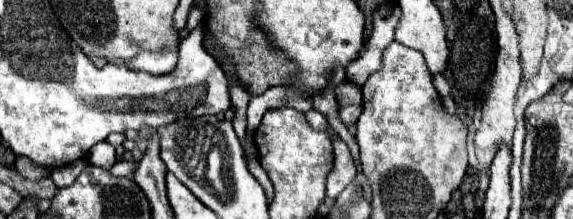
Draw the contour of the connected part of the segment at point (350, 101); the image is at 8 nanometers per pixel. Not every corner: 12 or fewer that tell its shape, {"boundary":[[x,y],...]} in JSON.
{"boundary":[[336,85],[340,107],[362,105],[358,85]]}

